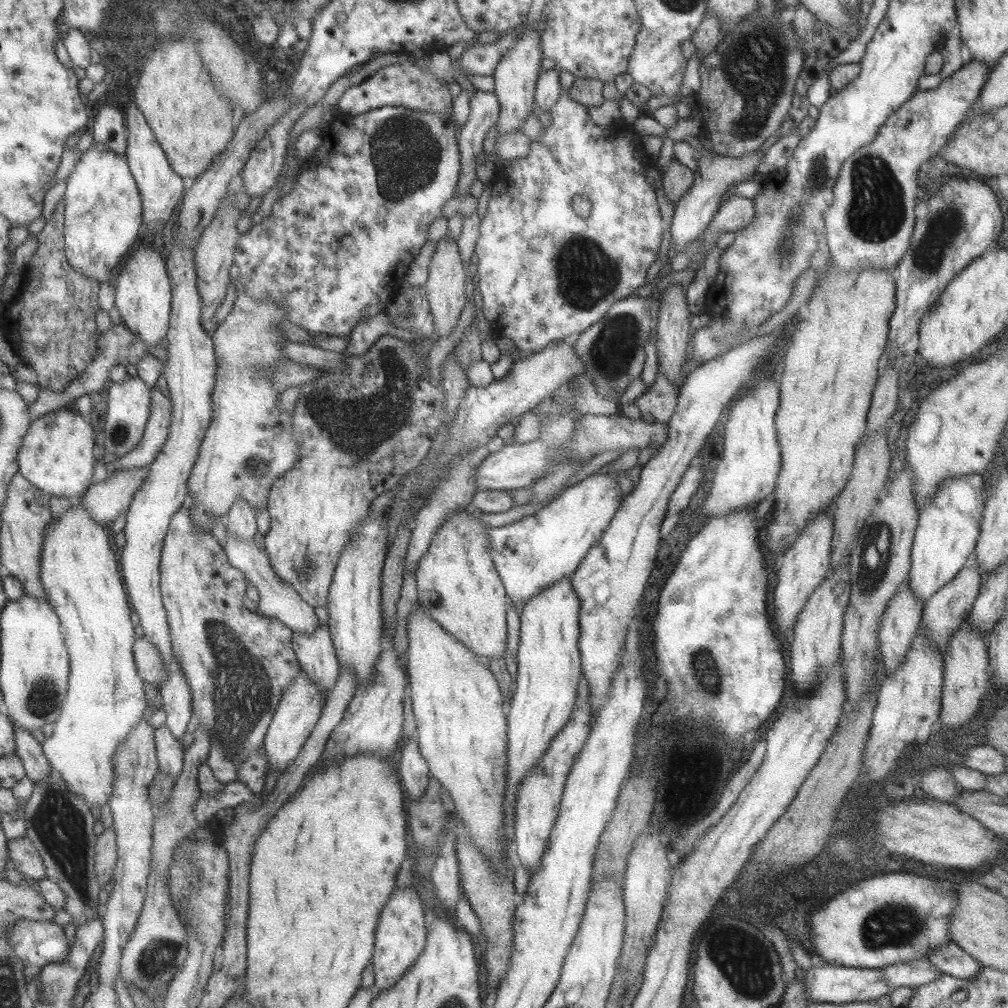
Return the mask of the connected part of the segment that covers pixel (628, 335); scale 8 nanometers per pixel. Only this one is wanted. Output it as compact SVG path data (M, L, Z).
M661 294L655 300L637 295L616 300L603 318L580 332L572 341L573 351L583 364L581 374L592 380L598 395L621 394L641 375L645 363L644 347L657 328L660 299Z

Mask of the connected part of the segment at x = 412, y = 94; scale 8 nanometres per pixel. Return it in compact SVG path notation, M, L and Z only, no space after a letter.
M428 56L417 60L405 61L403 64L391 64L375 69L370 77L364 78L359 84L345 88L341 97L337 100L338 110L341 113L358 115L373 108L396 106L408 109L423 110L428 113L437 113L442 117L451 115L451 95L447 91L447 84L454 81L452 76L446 78L434 78L426 72Z

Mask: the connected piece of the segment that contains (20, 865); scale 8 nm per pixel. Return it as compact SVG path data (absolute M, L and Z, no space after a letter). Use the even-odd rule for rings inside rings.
M27 836L11 839L9 843L11 863L13 863L22 874L34 881L46 878L44 865Z

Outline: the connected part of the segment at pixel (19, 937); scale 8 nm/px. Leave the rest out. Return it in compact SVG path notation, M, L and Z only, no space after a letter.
M19 918L8 926L4 931L7 940L10 942L15 956L19 958L22 965L27 986L30 988L33 998L42 1002L42 988L38 984L38 972L47 964L63 964L63 960L69 954L70 941L63 935L62 926L52 921L27 920Z

